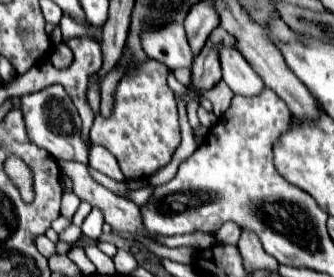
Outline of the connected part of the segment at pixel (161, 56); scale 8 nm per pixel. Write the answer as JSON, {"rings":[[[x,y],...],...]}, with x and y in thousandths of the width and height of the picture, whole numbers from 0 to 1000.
{"rings":[[[503,87],[479,108],[437,101],[437,123],[425,130],[425,173],[443,209],[497,231],[509,253],[575,245],[581,188],[545,87]]]}

